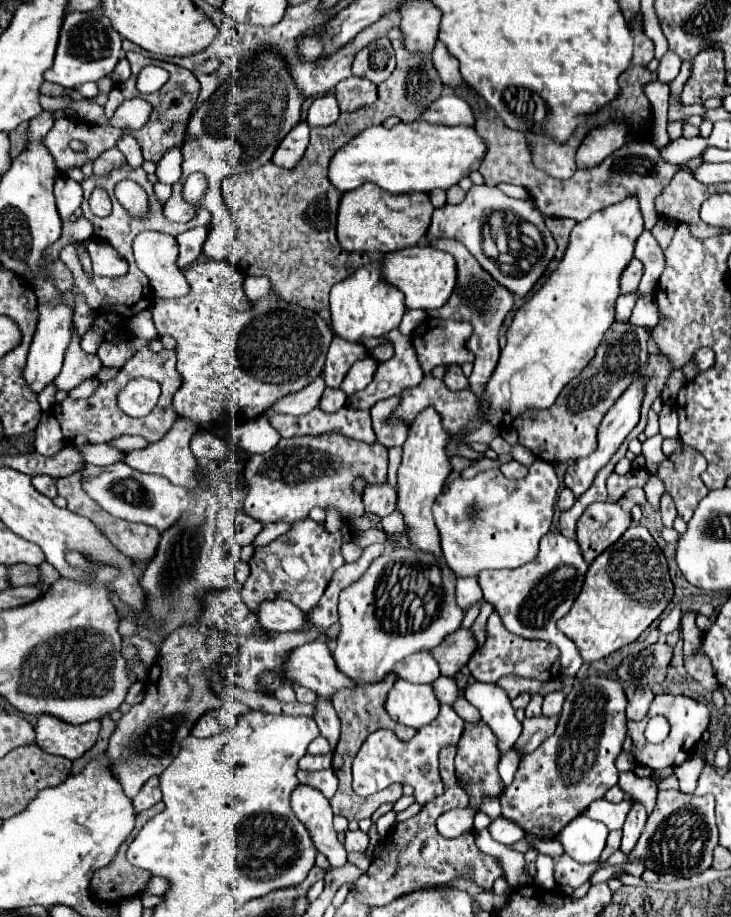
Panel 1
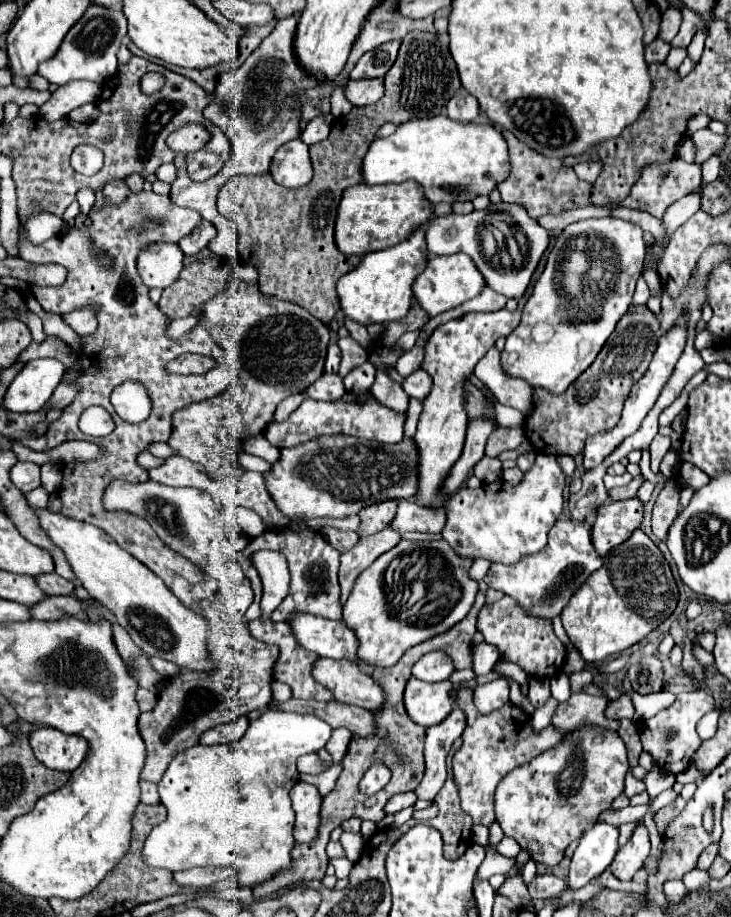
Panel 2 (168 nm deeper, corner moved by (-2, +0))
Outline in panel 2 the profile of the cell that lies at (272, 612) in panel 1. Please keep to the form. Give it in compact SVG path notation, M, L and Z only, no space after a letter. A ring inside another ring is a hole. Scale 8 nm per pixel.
M295 614L289 622L297 642L303 648L325 658L359 662L359 640L355 638L355 632L347 628L345 622L325 620L313 614Z

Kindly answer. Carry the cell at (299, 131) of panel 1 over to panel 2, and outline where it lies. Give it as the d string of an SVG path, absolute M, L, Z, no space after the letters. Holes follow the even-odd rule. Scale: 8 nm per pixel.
M299 138L287 142L273 156L269 174L283 188L301 188L301 186L305 186L313 178L309 148Z

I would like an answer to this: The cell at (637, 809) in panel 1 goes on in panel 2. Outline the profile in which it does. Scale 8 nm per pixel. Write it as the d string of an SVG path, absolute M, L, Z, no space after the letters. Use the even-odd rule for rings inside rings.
M639 826L631 840L617 852L615 860L611 862L611 872L617 880L631 880L641 868L643 862L647 860L651 852L651 844L649 844L649 832L645 826Z

